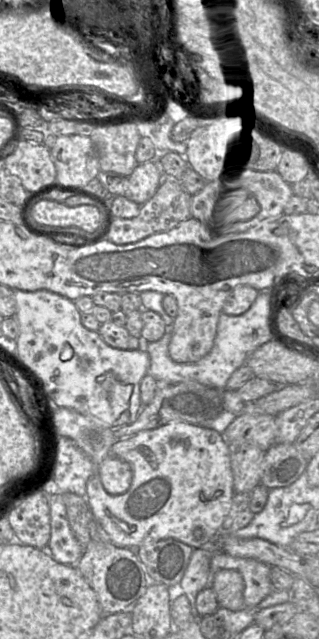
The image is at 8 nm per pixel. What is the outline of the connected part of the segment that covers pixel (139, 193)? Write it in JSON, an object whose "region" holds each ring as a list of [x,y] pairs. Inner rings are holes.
{"region":[[[157,161],[138,164],[128,177],[128,187],[124,196],[143,205],[156,193],[163,180],[163,172]]]}

